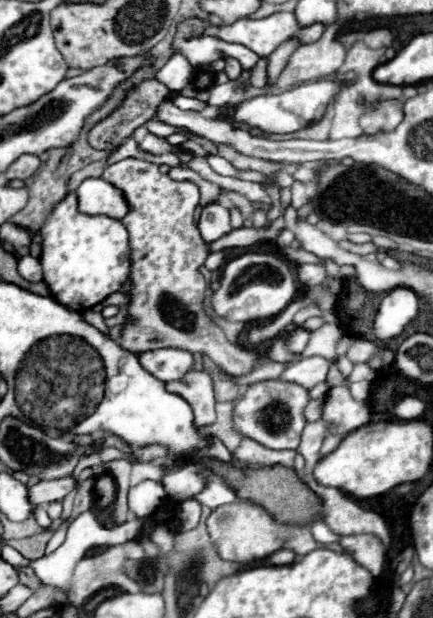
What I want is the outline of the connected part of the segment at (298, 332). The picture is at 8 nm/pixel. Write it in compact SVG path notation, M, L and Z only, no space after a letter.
M296 328L294 332L286 334L288 350L290 350L292 354L300 354L300 352L304 352L308 338L310 338L310 332L308 332L308 330L304 330L304 328Z

